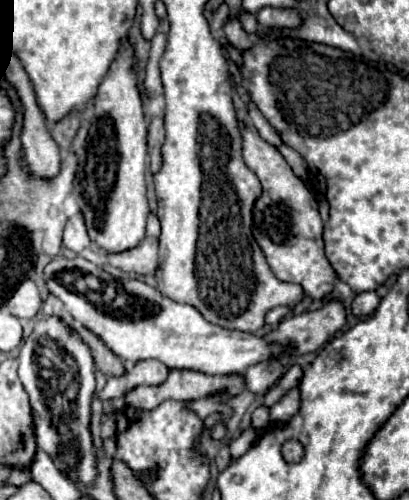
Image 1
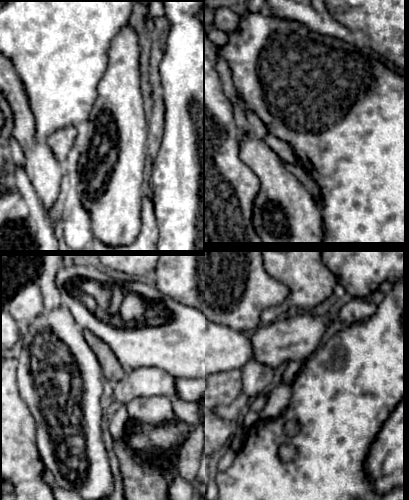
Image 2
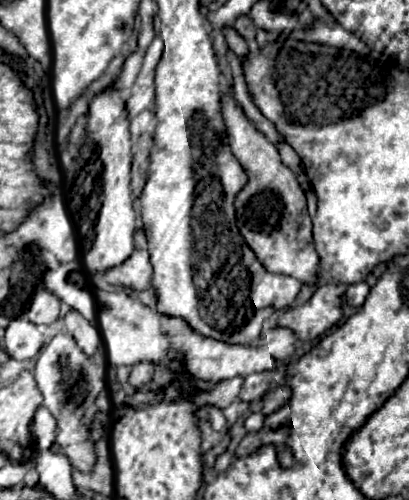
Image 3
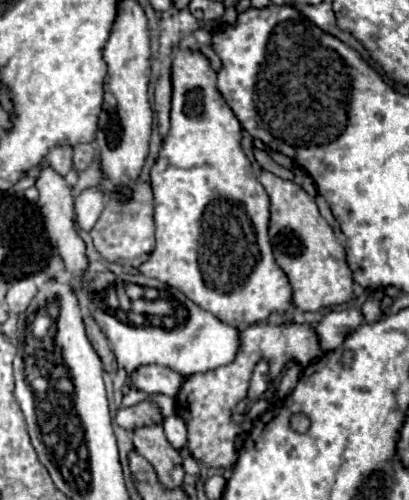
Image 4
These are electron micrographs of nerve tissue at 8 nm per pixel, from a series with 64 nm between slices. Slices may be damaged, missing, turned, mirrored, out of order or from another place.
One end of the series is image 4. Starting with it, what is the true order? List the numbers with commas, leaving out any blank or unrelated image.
4, 2, 1, 3

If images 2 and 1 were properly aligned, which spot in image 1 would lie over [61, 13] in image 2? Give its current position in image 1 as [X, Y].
[63, 11]

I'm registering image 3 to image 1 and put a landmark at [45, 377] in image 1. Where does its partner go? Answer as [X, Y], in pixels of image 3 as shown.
[58, 383]

